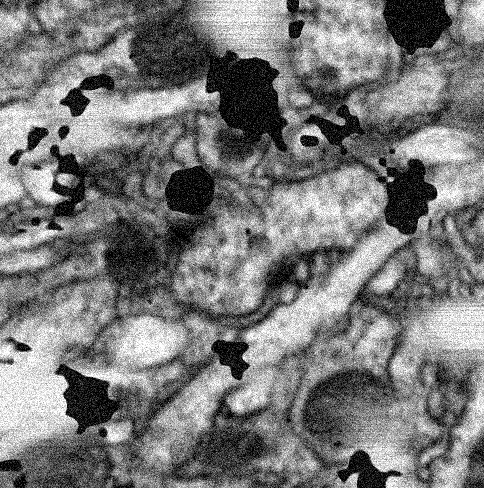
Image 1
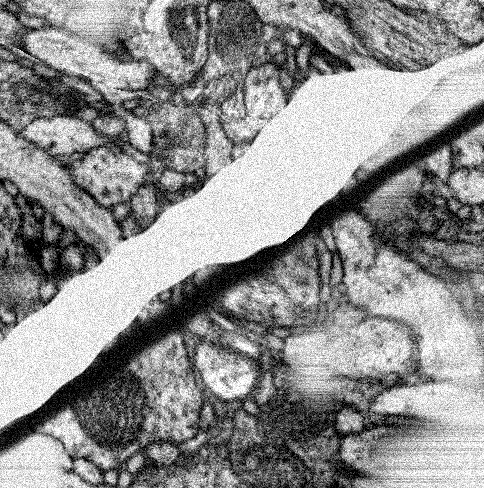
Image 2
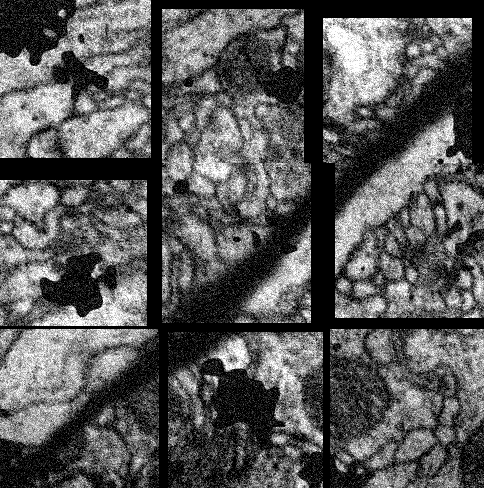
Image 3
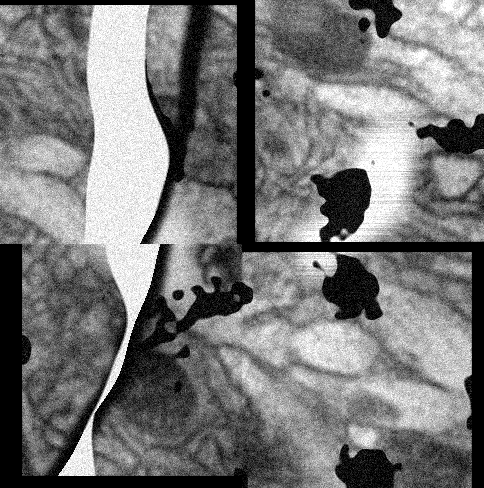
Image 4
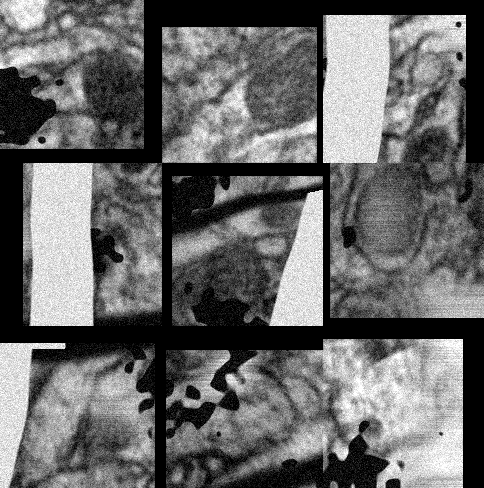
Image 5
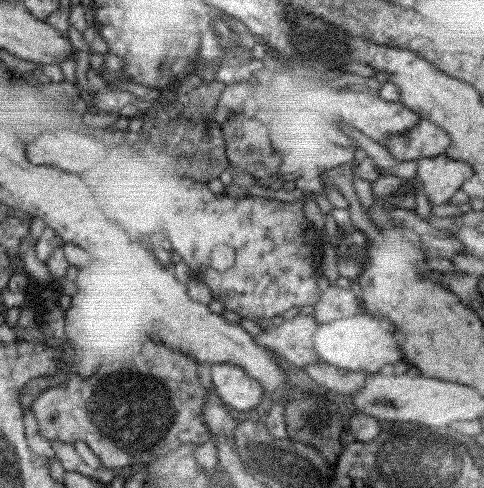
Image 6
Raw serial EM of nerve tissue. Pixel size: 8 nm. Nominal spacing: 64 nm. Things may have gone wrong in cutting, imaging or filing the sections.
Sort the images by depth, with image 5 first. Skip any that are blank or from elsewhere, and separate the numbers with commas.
5, 1, 4, 6, 3, 2

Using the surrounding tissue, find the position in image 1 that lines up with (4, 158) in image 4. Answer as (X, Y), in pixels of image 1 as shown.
(472, 151)

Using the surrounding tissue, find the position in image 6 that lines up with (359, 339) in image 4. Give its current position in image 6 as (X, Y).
(370, 334)

